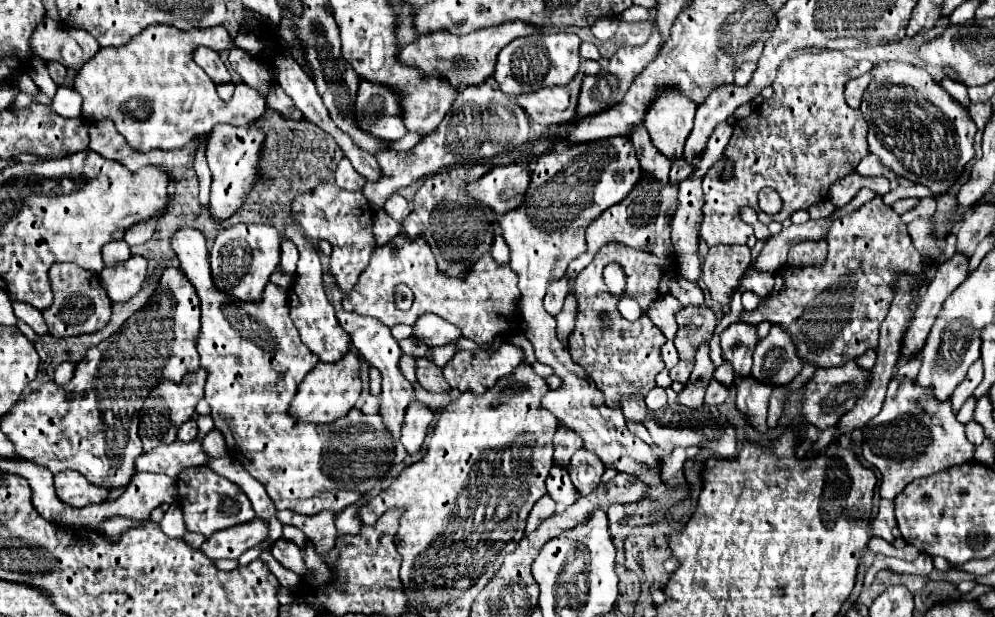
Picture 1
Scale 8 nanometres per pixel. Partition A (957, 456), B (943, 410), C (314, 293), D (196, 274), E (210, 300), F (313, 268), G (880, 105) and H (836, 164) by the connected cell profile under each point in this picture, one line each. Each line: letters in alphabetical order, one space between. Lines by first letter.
A B
C F
D E
G
H

